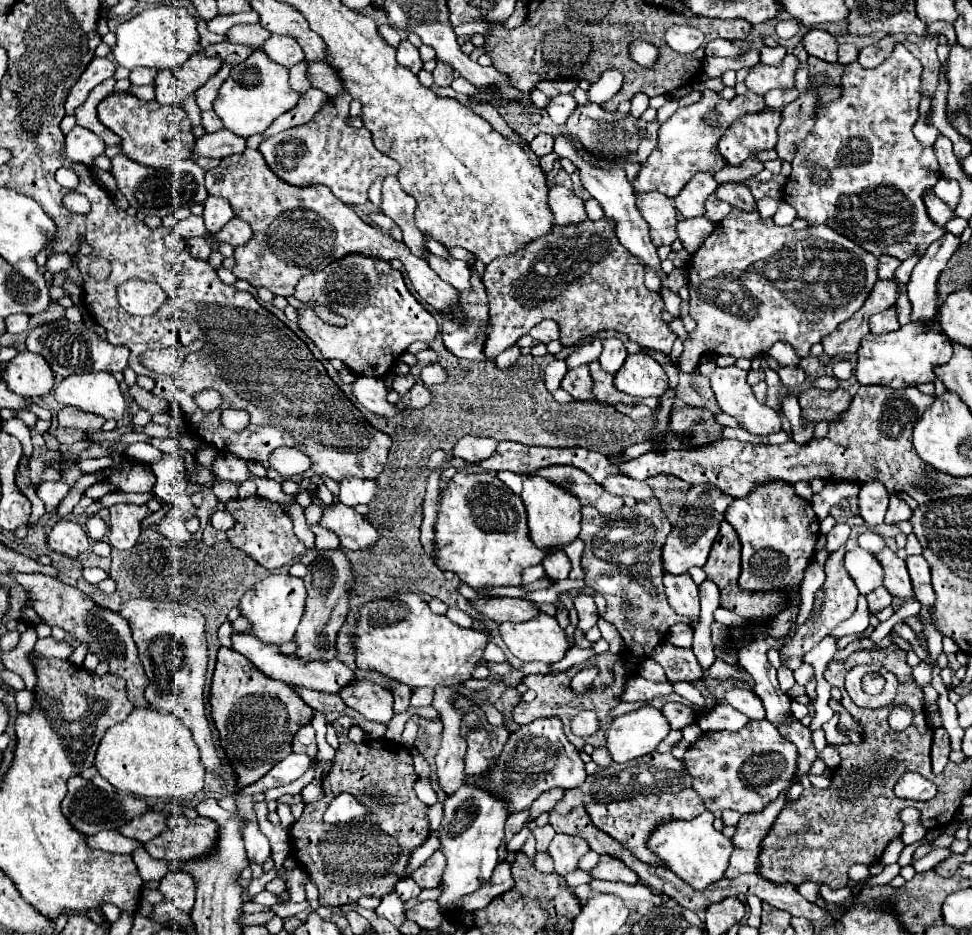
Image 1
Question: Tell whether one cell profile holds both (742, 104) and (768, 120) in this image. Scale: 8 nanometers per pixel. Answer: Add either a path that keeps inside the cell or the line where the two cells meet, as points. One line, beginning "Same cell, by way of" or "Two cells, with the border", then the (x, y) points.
Two cells, with the border (722, 138), (730, 130), (731, 125), (734, 125), (739, 119), (746, 118), (747, 115), (759, 114), (761, 111), (767, 110), (768, 107)

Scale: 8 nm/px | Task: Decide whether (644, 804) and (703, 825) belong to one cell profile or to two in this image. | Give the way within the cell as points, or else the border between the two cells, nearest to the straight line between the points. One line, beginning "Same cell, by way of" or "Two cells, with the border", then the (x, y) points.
Two cells, with the border (651, 849), (647, 847), (647, 841), (651, 838), (651, 833), (657, 830), (657, 827), (675, 821), (696, 819), (706, 810)

